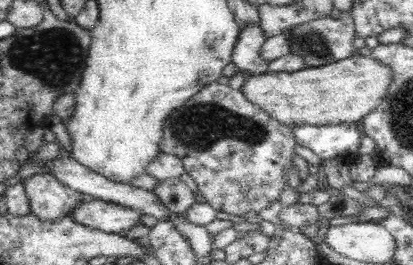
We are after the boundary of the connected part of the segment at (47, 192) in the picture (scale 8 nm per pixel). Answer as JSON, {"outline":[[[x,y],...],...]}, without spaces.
{"outline":[[[34,174],[23,181],[31,211],[43,223],[54,223],[70,216],[86,194],[64,185],[52,174]]]}

